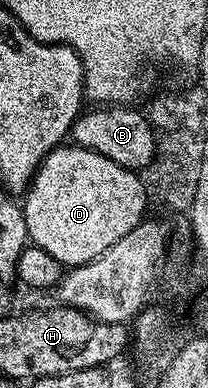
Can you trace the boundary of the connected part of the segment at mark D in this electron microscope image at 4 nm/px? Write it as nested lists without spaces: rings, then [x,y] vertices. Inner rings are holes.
[[[63,145],[50,151],[34,175],[34,180],[24,192],[21,200],[24,221],[27,222],[27,237],[35,247],[44,249],[44,253],[56,257],[63,268],[79,267],[104,253],[120,237],[128,237],[138,223],[143,222],[147,214],[148,200],[141,178],[126,167],[108,161],[95,151],[89,151],[77,145]]]

